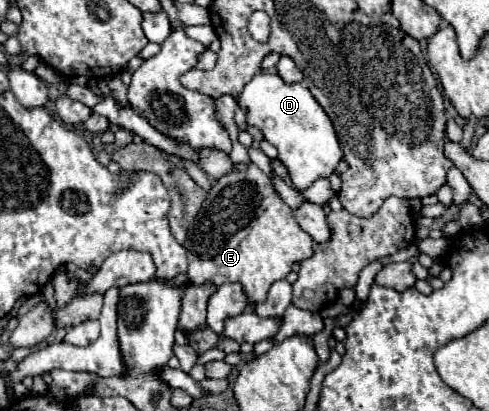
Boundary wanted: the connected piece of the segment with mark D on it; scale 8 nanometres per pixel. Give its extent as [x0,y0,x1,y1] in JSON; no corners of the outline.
[239,73,343,191]

